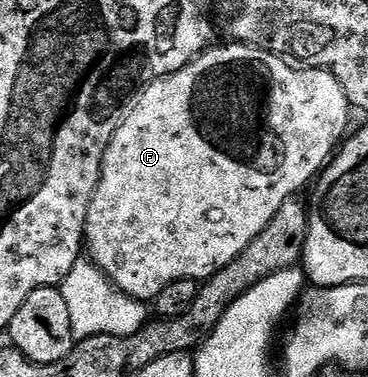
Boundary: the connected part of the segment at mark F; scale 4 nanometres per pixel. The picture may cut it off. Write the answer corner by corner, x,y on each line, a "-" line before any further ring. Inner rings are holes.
228,44
221,45
218,49
206,49
187,67
145,86
132,102
125,120
115,131
105,152
99,185
95,187
95,195
87,211
85,245
93,264
113,282
113,286
136,301
152,302
159,295
159,291
163,291
163,287
167,287
167,283
172,281
187,279
204,283
223,271
223,267
230,265
247,248
251,239
255,239
255,235
259,235
259,231
263,231
263,227
271,223
275,211
283,207
285,200
298,196
302,192
300,189
305,184
308,186
320,174
346,136
345,128
349,125
351,106
335,75
331,75
326,69
298,67
278,54
250,45

